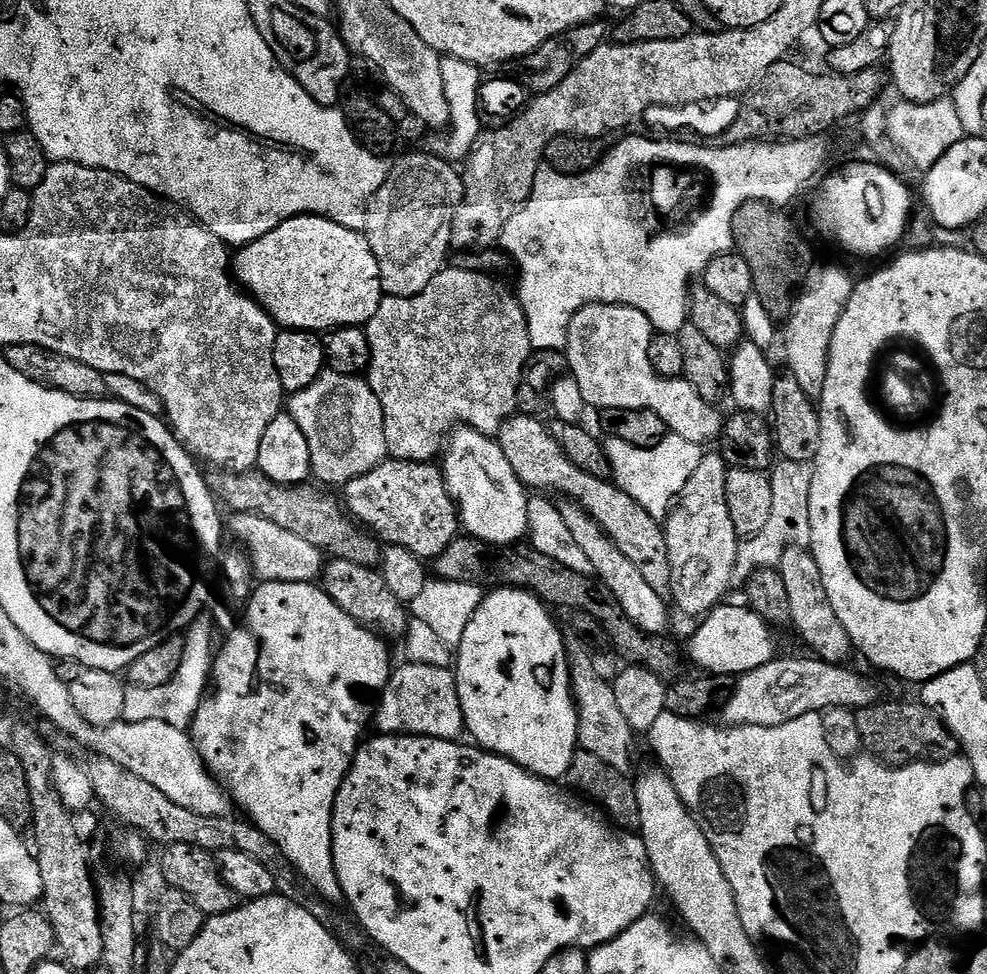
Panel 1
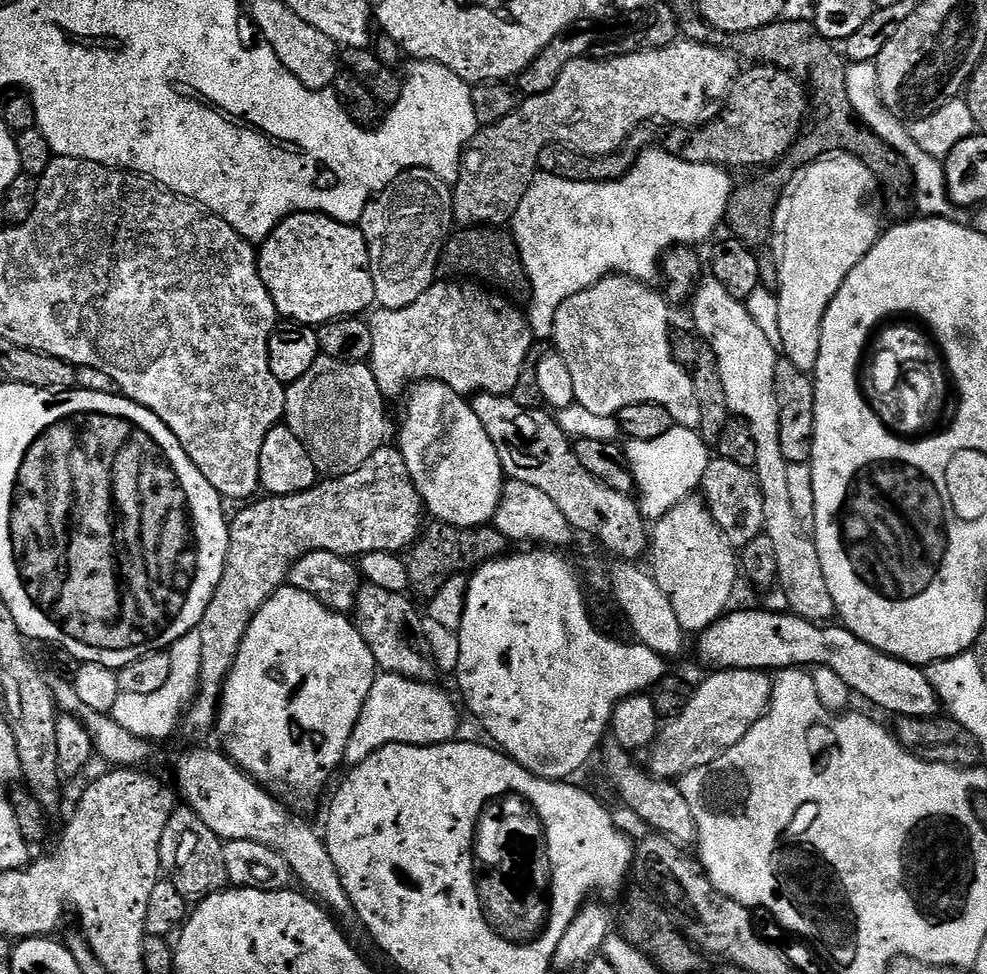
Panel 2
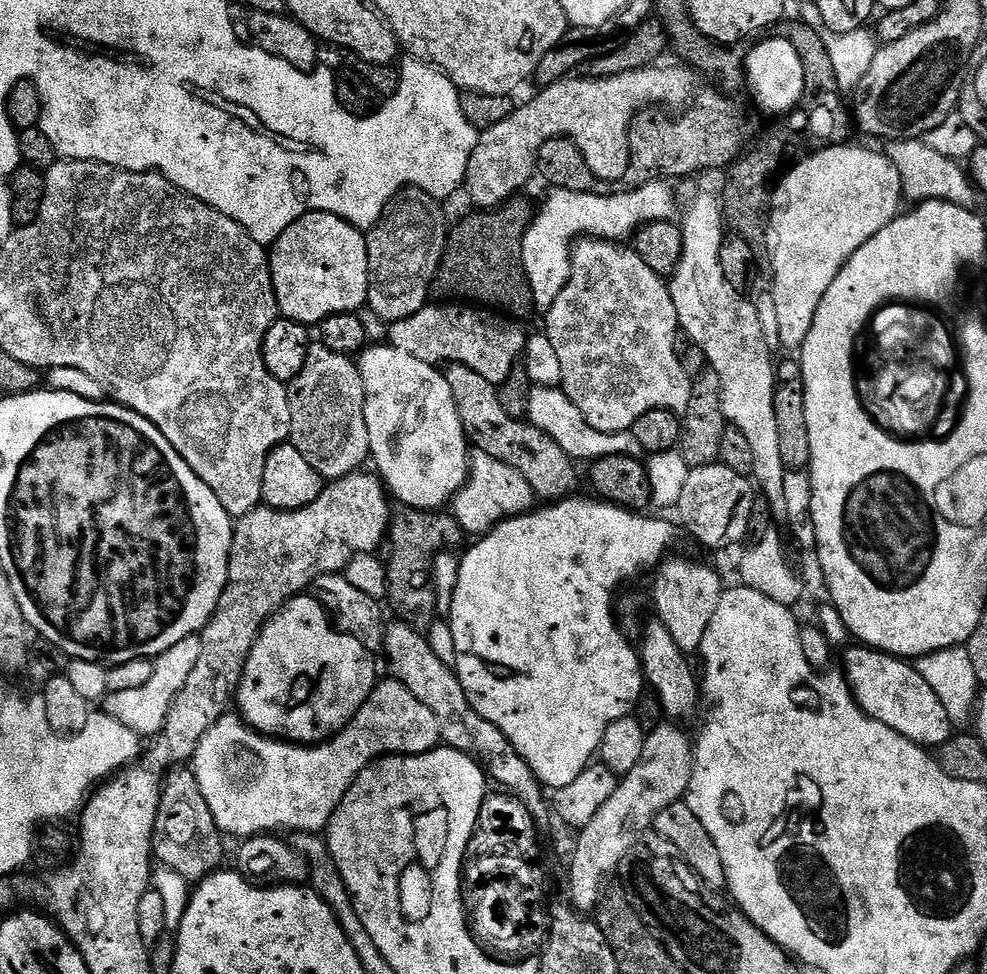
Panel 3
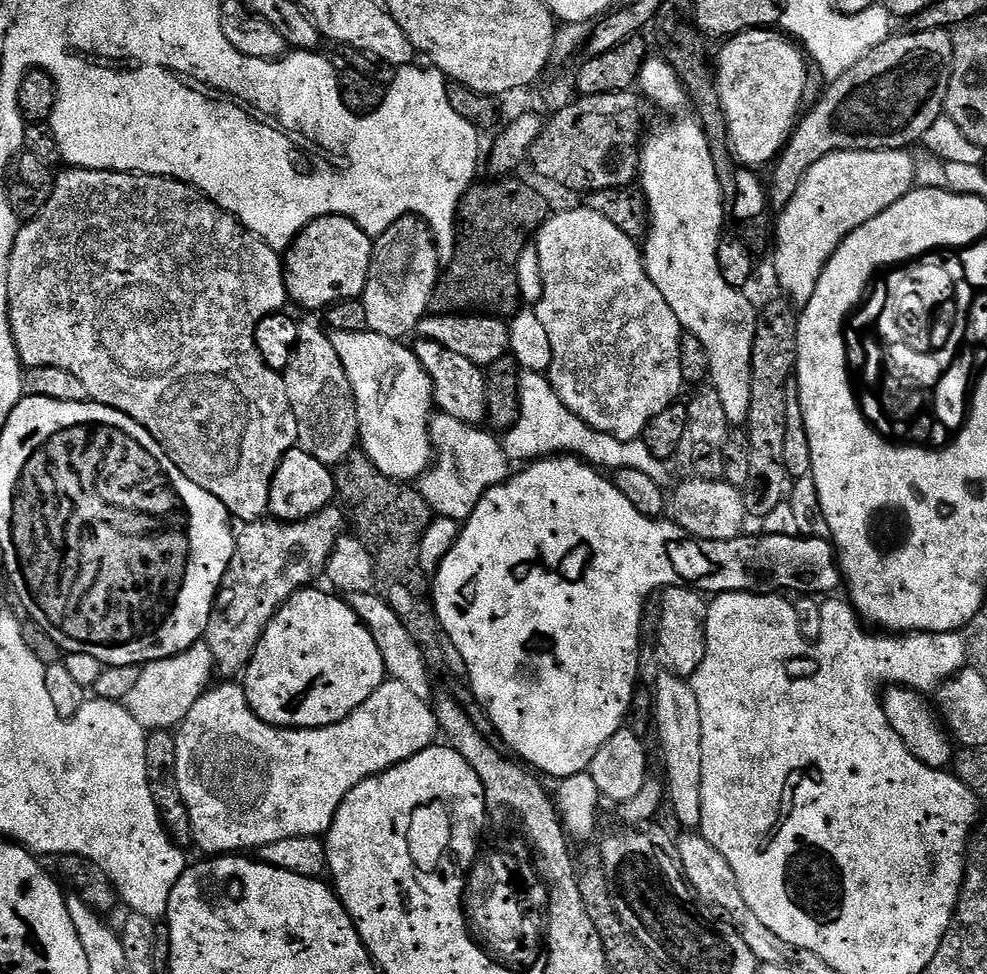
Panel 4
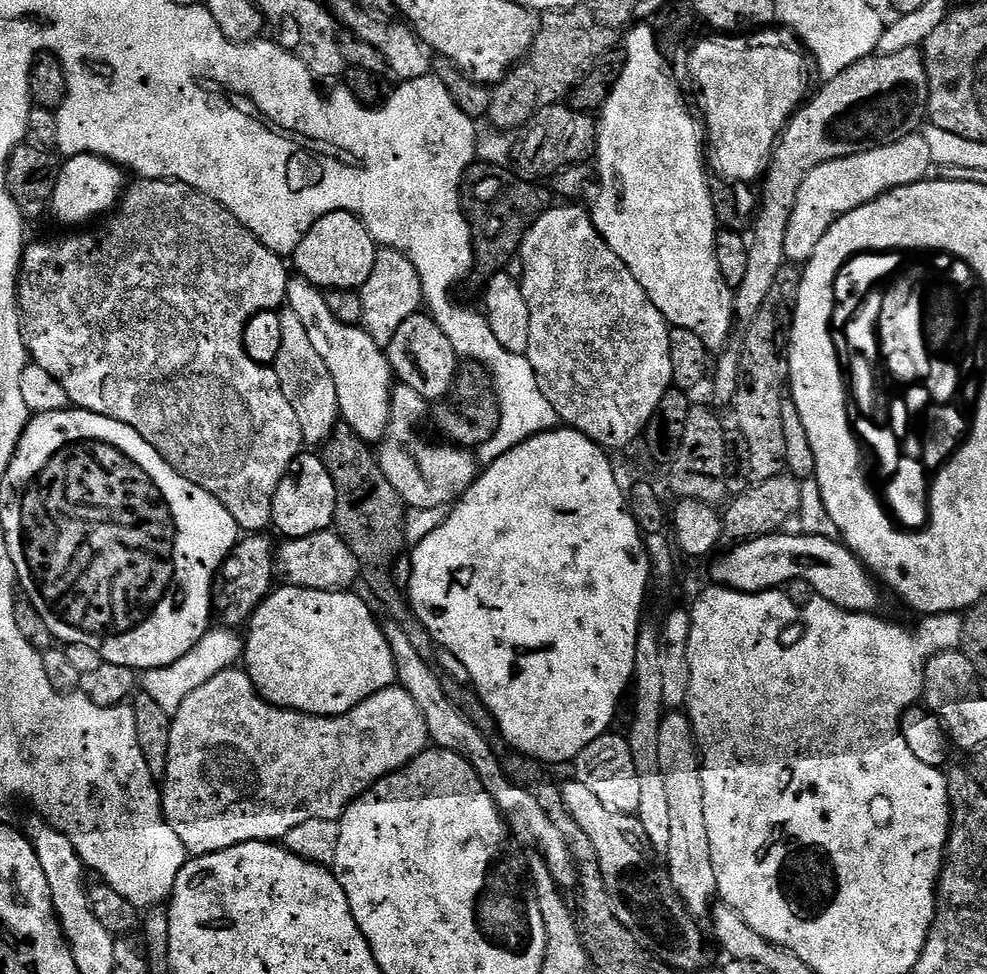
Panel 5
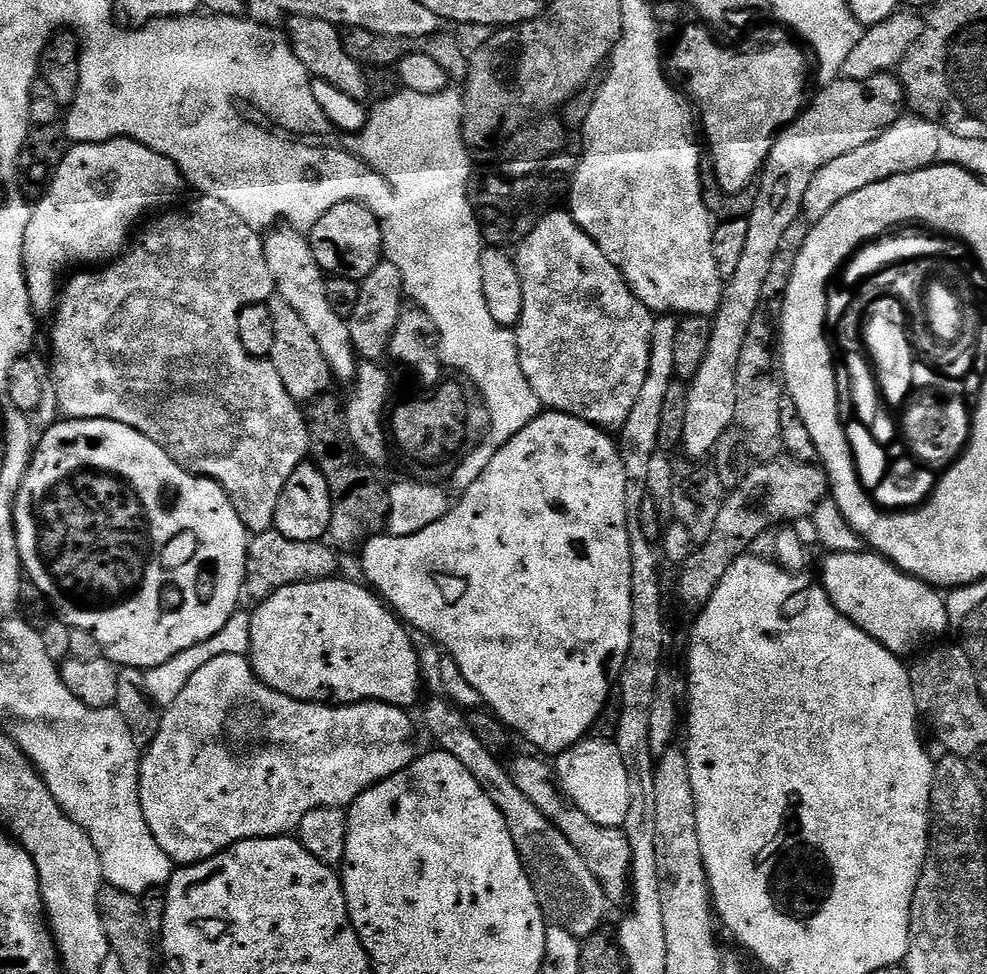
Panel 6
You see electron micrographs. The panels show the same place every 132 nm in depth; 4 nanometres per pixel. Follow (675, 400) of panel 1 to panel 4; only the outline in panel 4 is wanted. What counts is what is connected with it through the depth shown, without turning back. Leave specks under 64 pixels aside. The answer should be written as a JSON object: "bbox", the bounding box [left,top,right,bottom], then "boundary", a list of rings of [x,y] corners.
{"bbox":[534,206,686,440],"boundary":[[[583,206],[572,208],[569,212],[560,212],[549,215],[545,224],[540,227],[540,231],[534,237],[534,255],[540,264],[540,299],[535,301],[534,311],[538,319],[542,322],[543,329],[546,330],[547,337],[550,338],[550,345],[553,351],[553,362],[546,373],[552,382],[552,389],[562,398],[562,402],[571,410],[575,416],[582,418],[594,430],[610,434],[619,440],[639,440],[643,437],[646,426],[662,410],[666,410],[672,404],[681,399],[680,391],[686,388],[682,378],[682,358],[680,357],[680,337],[682,329],[674,310],[670,310],[670,302],[662,298],[662,290],[654,286],[650,274],[644,269],[644,257],[642,248],[635,239],[623,233],[618,226],[614,226],[610,219],[602,214],[595,213]]]}

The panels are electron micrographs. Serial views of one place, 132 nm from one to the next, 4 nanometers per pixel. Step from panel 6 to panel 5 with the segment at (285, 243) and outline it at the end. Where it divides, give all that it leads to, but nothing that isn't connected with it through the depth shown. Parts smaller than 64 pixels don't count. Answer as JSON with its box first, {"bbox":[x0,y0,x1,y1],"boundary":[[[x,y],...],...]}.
{"bbox":[287,274,392,445],"boundary":[[[296,274],[289,279],[287,307],[298,314],[298,322],[306,326],[310,342],[318,350],[318,354],[322,354],[322,362],[326,362],[330,378],[334,378],[341,421],[349,424],[354,434],[358,434],[358,438],[362,438],[365,444],[375,445],[388,435],[388,419],[392,417],[392,367],[388,364],[385,349],[376,344],[363,327],[351,328],[338,322],[338,318],[330,314],[330,306],[326,306],[324,298],[325,293],[303,276]]]}

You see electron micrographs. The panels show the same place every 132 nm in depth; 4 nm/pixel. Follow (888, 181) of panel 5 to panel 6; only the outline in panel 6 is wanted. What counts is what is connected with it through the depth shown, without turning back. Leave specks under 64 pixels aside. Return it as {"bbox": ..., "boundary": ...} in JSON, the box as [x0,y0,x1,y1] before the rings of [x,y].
{"bbox":[802,114,941,222],"boundary":[[[915,114],[901,115],[885,132],[878,134],[874,142],[866,142],[866,146],[858,146],[858,150],[850,150],[850,154],[842,154],[842,158],[834,158],[834,162],[826,162],[814,178],[810,178],[810,186],[806,186],[802,216],[805,221],[815,222],[826,218],[842,198],[850,198],[854,190],[862,190],[862,186],[870,186],[874,182],[882,182],[891,176],[906,174],[914,170],[928,168],[938,161],[938,134],[941,129],[929,120]]]}

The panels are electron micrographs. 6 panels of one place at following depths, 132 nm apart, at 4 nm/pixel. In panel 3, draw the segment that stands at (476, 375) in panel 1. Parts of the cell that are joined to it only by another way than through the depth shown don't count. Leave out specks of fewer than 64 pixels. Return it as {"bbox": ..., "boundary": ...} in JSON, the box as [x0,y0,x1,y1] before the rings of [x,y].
{"bbox":[387,302,526,385],"boundary":[[[432,302],[418,314],[410,314],[410,318],[391,321],[387,339],[398,350],[406,350],[414,358],[422,358],[427,364],[451,362],[470,366],[474,374],[482,374],[486,382],[494,385],[502,385],[506,378],[510,378],[510,370],[514,370],[516,364],[521,363],[525,355],[526,333],[525,325],[521,321],[513,320],[495,310],[489,310],[483,306],[469,306],[464,302]]]}

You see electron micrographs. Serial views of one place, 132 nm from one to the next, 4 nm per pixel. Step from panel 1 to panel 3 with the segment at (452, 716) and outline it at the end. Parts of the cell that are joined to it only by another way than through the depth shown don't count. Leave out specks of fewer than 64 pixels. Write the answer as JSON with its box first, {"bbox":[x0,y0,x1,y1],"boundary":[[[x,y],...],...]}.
{"bbox":[190,678,441,838],"boundary":[[[391,678],[385,680],[385,684],[384,681],[377,683],[370,698],[341,732],[337,732],[331,740],[311,746],[257,734],[235,715],[232,717],[232,714],[225,714],[221,720],[216,720],[214,726],[206,730],[202,742],[198,742],[198,750],[191,758],[190,767],[194,778],[198,780],[198,790],[202,792],[202,798],[206,800],[206,806],[210,808],[210,814],[214,816],[214,822],[221,833],[228,838],[284,832],[323,833],[334,810],[340,805],[358,774],[362,774],[362,770],[369,764],[385,756],[416,756],[420,752],[431,752],[437,747],[441,743],[438,718],[434,718],[434,713],[422,706],[422,702],[418,702],[418,698],[414,698],[414,694],[406,690],[406,686]]]}

